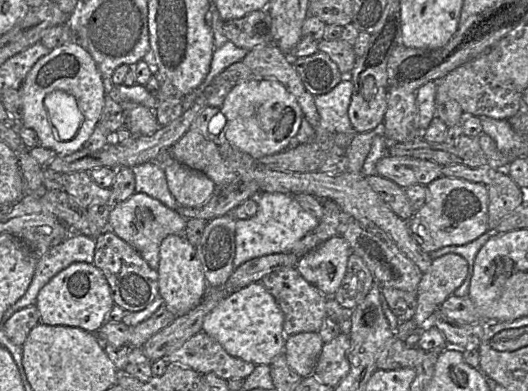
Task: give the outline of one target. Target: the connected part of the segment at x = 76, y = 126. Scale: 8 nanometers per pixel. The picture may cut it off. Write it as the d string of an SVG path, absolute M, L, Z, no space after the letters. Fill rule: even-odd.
M77 41L53 48L32 67L23 82L23 117L18 122L23 127L33 129L41 146L55 151L58 156L66 156L82 150L86 141L97 127L105 104L103 77L92 56Z

